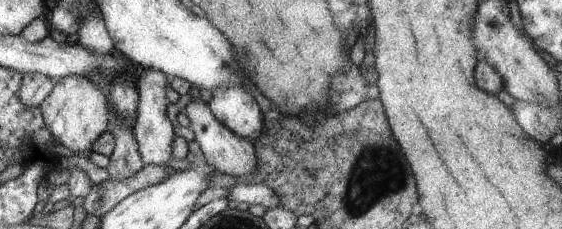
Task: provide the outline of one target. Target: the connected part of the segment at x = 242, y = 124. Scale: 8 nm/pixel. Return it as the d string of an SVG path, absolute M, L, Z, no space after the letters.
M243 86L221 87L208 102L213 116L235 134L255 142L263 130L263 115L258 102Z

